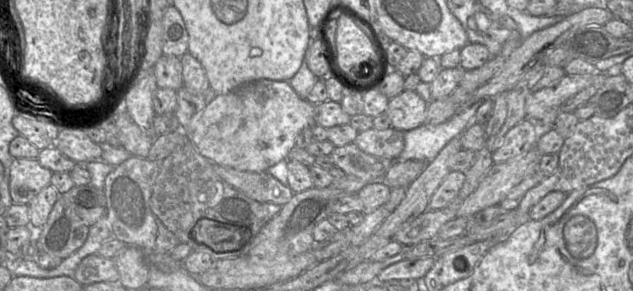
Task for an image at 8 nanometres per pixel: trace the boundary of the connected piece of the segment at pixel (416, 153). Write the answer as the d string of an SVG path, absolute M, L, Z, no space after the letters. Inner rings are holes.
M475 103L467 109L458 110L446 122L431 126L421 125L403 132L404 149L396 161L417 160L431 162L453 138L461 136L473 122L481 103Z

